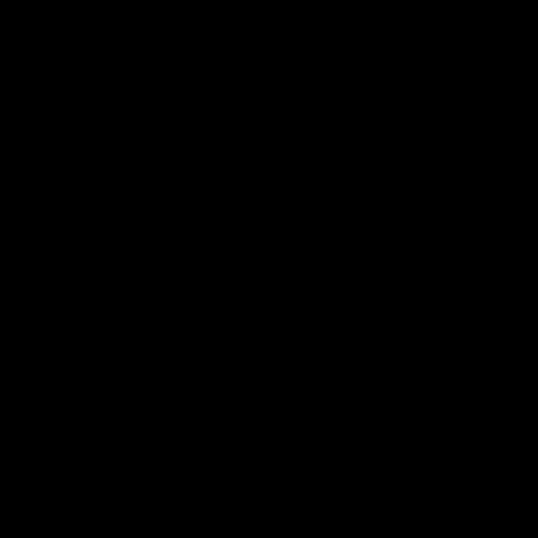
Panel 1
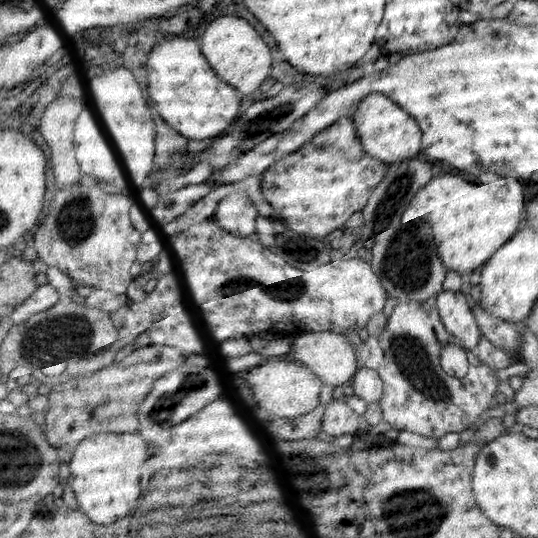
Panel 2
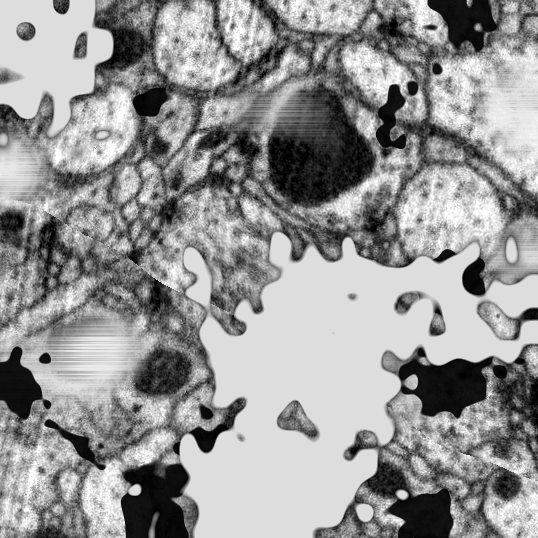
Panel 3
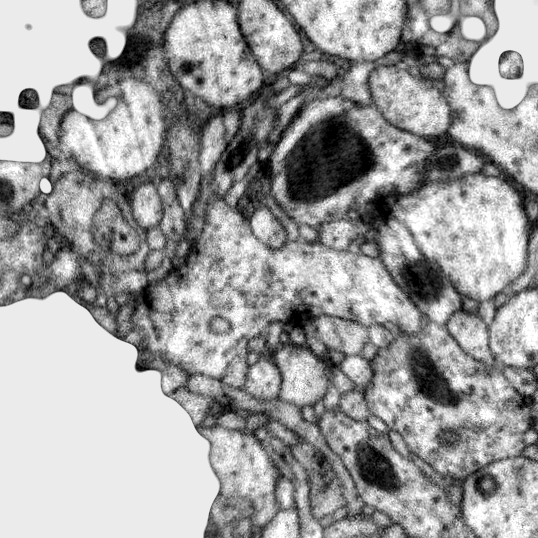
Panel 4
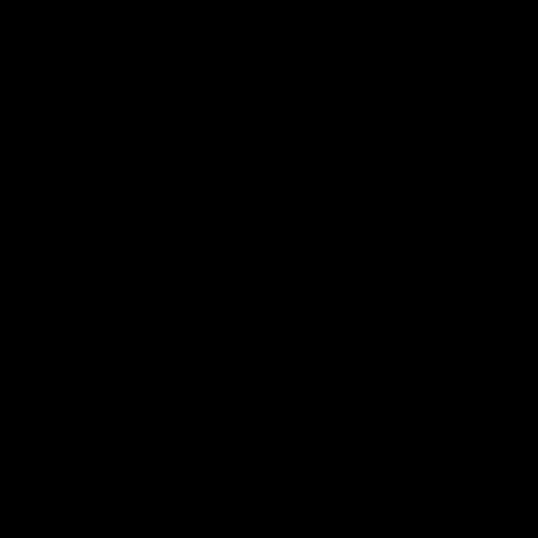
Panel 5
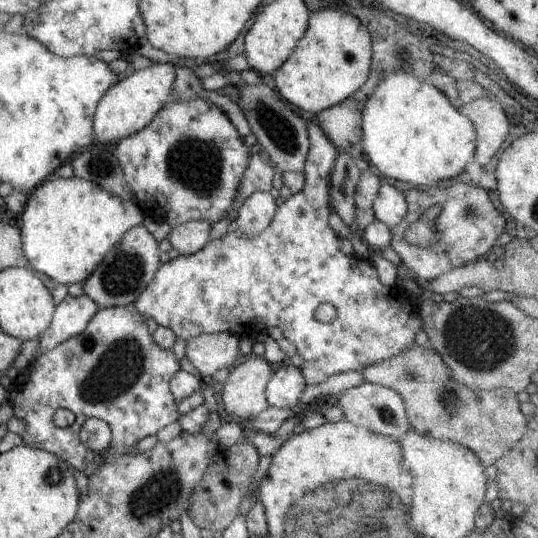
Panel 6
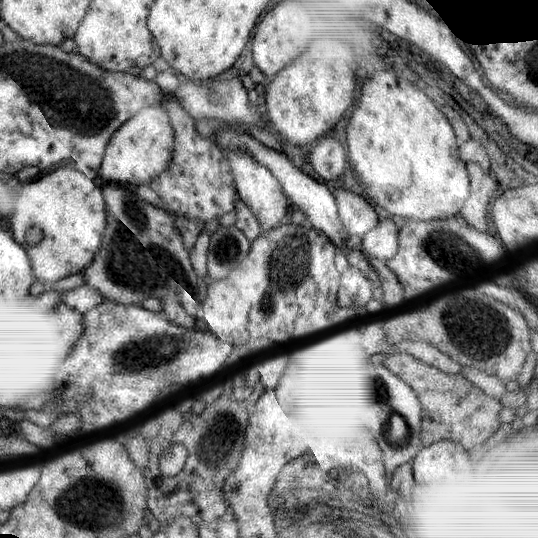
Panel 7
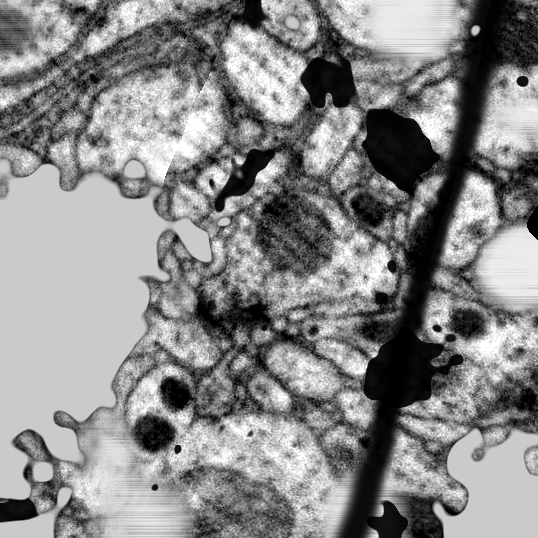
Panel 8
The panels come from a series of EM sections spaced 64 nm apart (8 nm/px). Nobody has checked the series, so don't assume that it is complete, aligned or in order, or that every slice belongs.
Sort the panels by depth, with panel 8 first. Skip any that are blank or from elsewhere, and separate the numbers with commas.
8, 7, 2, 6, 4, 3

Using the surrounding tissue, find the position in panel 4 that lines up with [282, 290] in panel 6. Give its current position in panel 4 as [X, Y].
[251, 292]

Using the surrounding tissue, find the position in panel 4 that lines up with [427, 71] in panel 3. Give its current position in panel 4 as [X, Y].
[453, 87]

